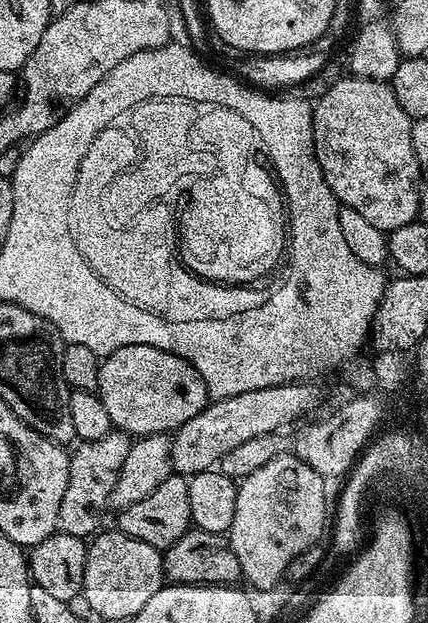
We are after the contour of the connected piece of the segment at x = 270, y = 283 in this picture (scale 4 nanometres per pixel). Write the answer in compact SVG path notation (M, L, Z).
M277 196L277 198L279 198L279 214L281 214L281 246L279 246L277 258L275 258L275 262L273 262L265 272L261 272L261 274L253 276L253 278L247 278L247 280L223 280L223 278L211 278L211 276L205 276L205 274L197 272L197 270L193 268L193 264L189 266L187 260L185 260L185 254L183 254L183 220L177 222L177 252L171 252L173 262L177 262L179 268L185 266L185 268L191 272L191 274L187 274L187 276L193 278L197 284L201 282L201 284L205 284L205 286L213 286L213 288L223 288L223 290L247 290L247 292L251 292L251 286L253 286L253 294L255 294L255 296L261 296L261 300L255 298L249 310L233 312L233 314L219 316L219 318L215 318L215 316L207 316L207 318L197 318L197 320L173 320L173 318L165 316L163 312L159 312L159 310L155 310L155 308L151 308L151 306L147 306L147 304L143 304L143 302L131 298L129 294L121 292L117 286L113 286L113 284L111 284L111 282L109 282L109 280L107 280L97 268L95 268L93 262L91 262L91 274L95 276L96 281L100 282L100 285L104 286L104 289L110 290L111 294L115 294L115 298L119 298L119 302L127 302L127 306L135 306L135 310L143 310L143 314L151 314L151 318L159 318L159 322L171 322L171 326L187 326L187 322L231 322L231 318L243 318L243 314L251 314L251 310L263 310L263 306L267 306L267 302L275 302L275 294L279 294L279 290L283 290L283 286L287 286L287 282L291 282L291 274L295 274L295 222L291 222L291 218L293 218L291 196Z

